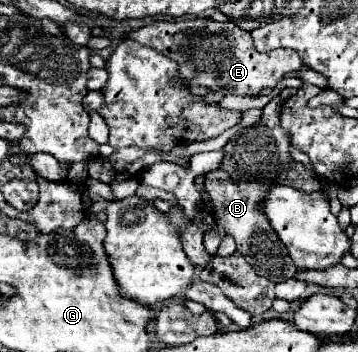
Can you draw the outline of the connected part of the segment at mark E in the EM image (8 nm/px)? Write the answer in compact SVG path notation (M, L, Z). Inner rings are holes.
M177 19L177 21L151 21L149 25L141 29L133 29L127 33L129 39L155 49L157 53L177 61L179 65L179 77L187 79L187 83L193 87L197 83L199 87L207 87L211 93L223 91L223 93L239 93L239 95L249 95L257 97L261 89L265 87L275 87L283 77L287 77L291 71L297 71L303 63L297 51L293 49L273 49L269 53L259 53L253 45L253 37L249 31L239 29L235 23L219 23L211 19Z

